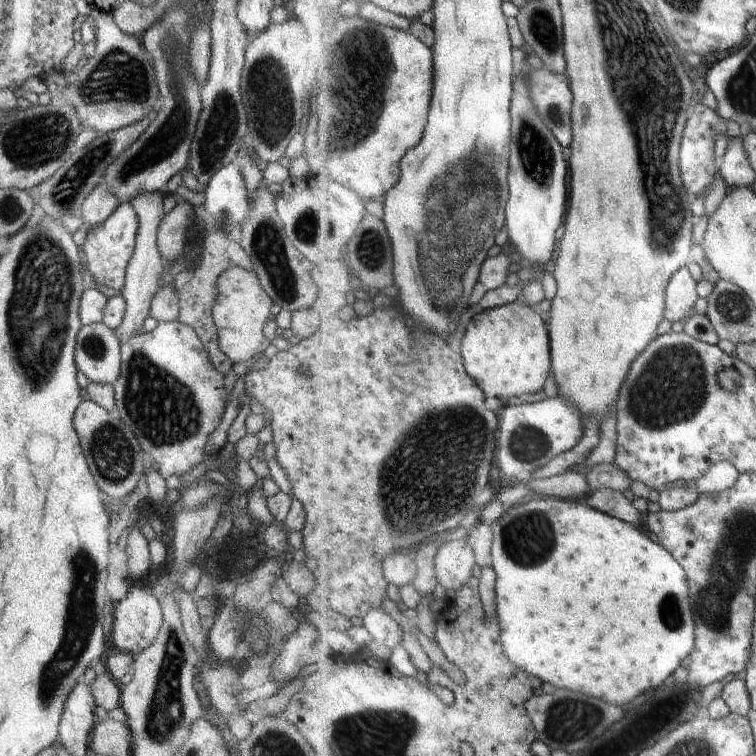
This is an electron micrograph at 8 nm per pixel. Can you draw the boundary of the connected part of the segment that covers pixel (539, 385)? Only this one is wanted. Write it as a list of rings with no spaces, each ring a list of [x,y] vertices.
[[[510,303],[490,310],[479,309],[457,342],[467,371],[487,396],[507,401],[514,396],[534,394],[546,388],[553,372],[551,331],[536,306]]]

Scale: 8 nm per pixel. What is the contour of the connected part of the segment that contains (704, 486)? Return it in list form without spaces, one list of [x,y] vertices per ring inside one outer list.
[[[720,461],[708,471],[704,478],[696,480],[696,490],[701,494],[724,492],[734,488],[742,475],[733,462]]]

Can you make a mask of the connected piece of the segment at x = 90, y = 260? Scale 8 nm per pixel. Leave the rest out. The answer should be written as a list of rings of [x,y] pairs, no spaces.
[[[129,202],[120,203],[102,224],[90,227],[80,250],[83,255],[84,270],[92,275],[97,285],[104,285],[117,291],[124,288],[126,269],[135,249],[138,227],[136,211]]]

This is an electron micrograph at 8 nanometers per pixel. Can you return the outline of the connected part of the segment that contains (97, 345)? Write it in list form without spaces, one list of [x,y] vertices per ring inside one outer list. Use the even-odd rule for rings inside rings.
[[[104,323],[82,325],[75,342],[75,363],[94,383],[113,385],[121,373],[121,342]]]

